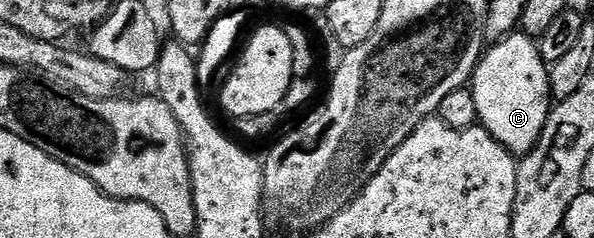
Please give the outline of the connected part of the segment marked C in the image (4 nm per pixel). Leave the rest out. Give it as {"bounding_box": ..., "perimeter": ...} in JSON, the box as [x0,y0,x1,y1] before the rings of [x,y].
{"bounding_box":[471,32,551,156],"perimeter":[[[514,32],[492,45],[482,54],[477,70],[471,79],[471,89],[475,96],[477,121],[484,126],[485,131],[491,135],[503,148],[507,148],[514,156],[529,154],[541,139],[543,128],[549,119],[551,109],[551,95],[549,92],[549,66],[541,59],[537,42],[524,32]]]}

